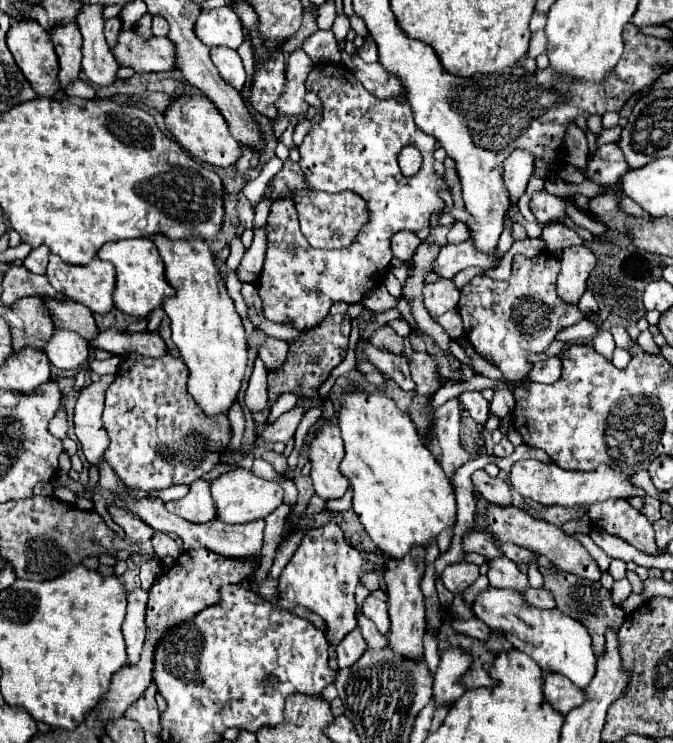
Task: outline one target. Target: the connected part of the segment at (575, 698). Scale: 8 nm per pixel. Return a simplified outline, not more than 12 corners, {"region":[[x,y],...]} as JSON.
{"region":[[544,674],[544,698],[560,714],[584,704],[566,676]]}

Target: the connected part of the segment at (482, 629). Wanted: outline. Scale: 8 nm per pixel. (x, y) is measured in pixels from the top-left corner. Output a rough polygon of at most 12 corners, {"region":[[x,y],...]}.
{"region":[[454,620],[456,632],[472,636],[480,642],[492,638],[482,620]]}

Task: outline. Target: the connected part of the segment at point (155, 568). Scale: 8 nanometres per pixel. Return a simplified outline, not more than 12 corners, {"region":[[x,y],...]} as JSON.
{"region":[[154,560],[140,566],[140,586],[150,590],[164,572]]}

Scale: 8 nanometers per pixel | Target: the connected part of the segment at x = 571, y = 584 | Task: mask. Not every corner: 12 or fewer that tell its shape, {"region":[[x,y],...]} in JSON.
{"region":[[544,574],[556,608],[586,626],[596,656],[626,614],[600,582]]}

